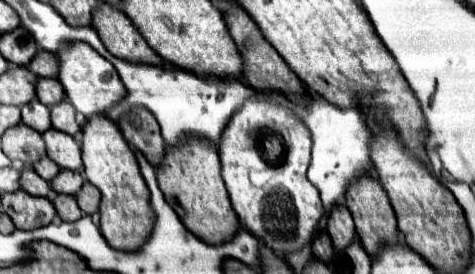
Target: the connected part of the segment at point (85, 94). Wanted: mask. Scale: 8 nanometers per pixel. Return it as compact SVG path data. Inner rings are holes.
M70 44L64 46L58 54L60 60L60 74L58 80L64 86L66 98L72 102L72 106L84 116L92 118L96 114L104 114L110 106L120 102L124 98L124 84L120 84L120 76L116 76L116 70L108 60L104 60L94 48L88 44Z

